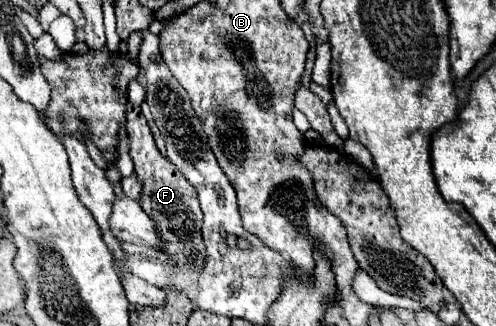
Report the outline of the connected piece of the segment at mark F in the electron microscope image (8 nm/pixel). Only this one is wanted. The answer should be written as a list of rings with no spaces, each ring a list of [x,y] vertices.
[[[126,116],[126,128],[130,136],[130,158],[134,162],[134,174],[138,176],[142,184],[142,192],[138,198],[138,204],[144,212],[152,218],[158,238],[160,238],[160,252],[170,258],[168,266],[180,268],[186,266],[192,272],[204,270],[204,240],[202,240],[202,210],[198,204],[198,194],[194,186],[176,170],[176,166],[162,156],[162,152],[156,148],[154,136],[150,132],[150,126],[144,116]]]

